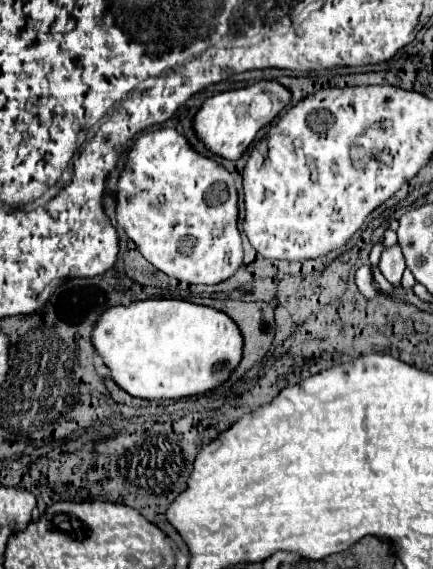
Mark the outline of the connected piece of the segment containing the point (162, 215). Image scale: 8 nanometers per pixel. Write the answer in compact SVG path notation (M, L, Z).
M173 128L143 132L131 146L117 180L115 220L135 242L141 256L163 274L189 284L219 284L235 274L243 262L237 230L237 190L231 172L215 160L197 154Z

